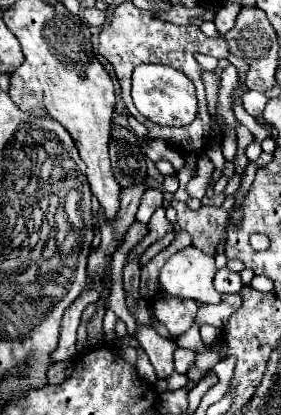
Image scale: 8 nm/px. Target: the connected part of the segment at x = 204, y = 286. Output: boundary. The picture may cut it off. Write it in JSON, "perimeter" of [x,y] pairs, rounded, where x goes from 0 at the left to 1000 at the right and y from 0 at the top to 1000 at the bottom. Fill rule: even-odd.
{"perimeter":[[[655,595],[641,605],[626,605],[569,648],[569,692],[619,711],[619,716],[655,716],[655,720],[690,720],[712,735],[740,735],[740,730],[783,730],[790,711],[762,696],[754,672],[762,672],[762,619],[726,614],[712,600],[698,595]]]}

